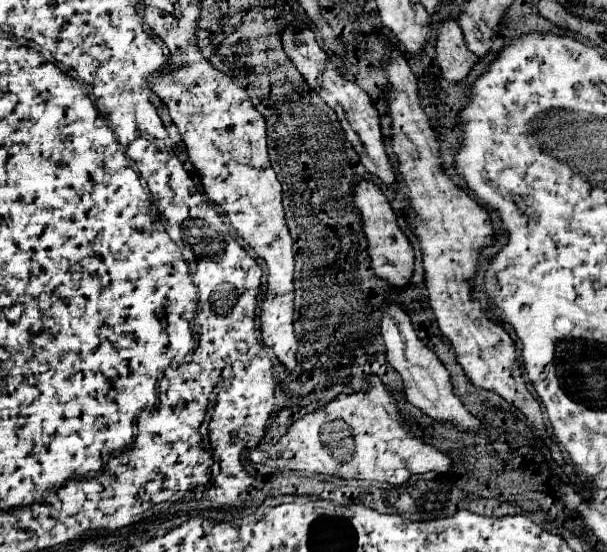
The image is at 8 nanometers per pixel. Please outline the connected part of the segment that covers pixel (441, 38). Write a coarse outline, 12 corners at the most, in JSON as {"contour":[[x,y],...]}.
{"contour":[[454,19],[438,23],[442,77],[460,83],[480,57]]}

